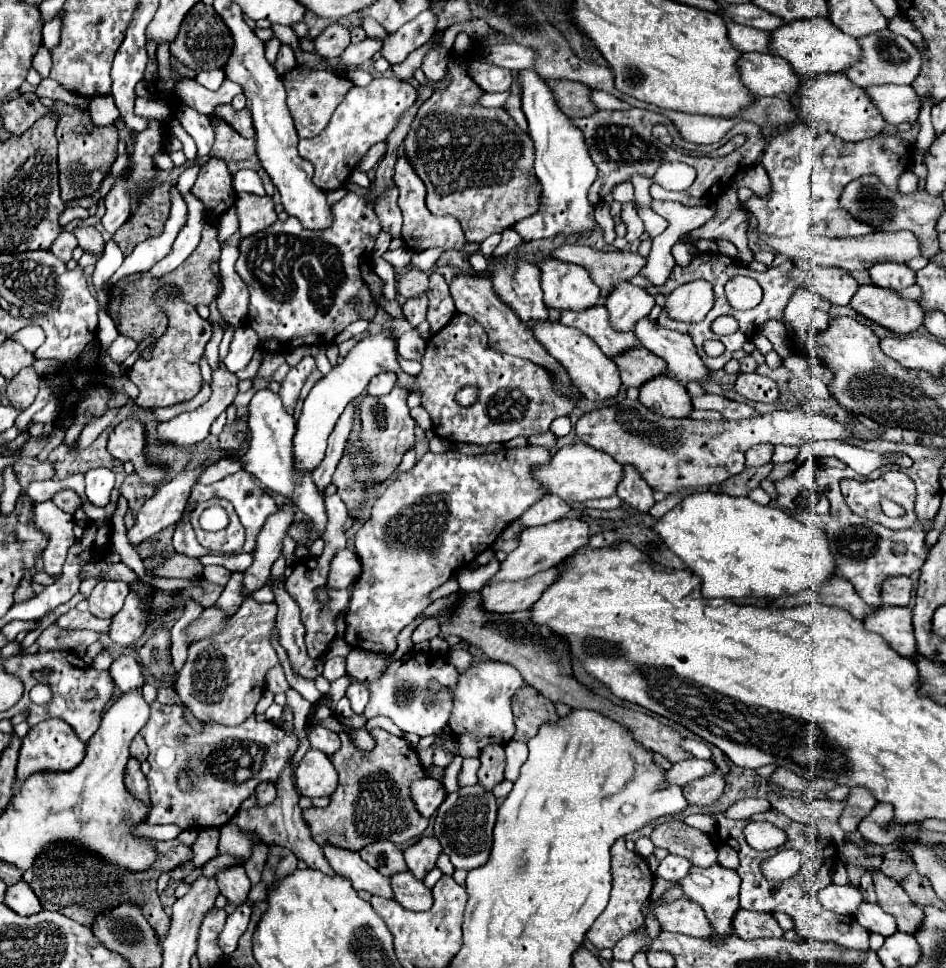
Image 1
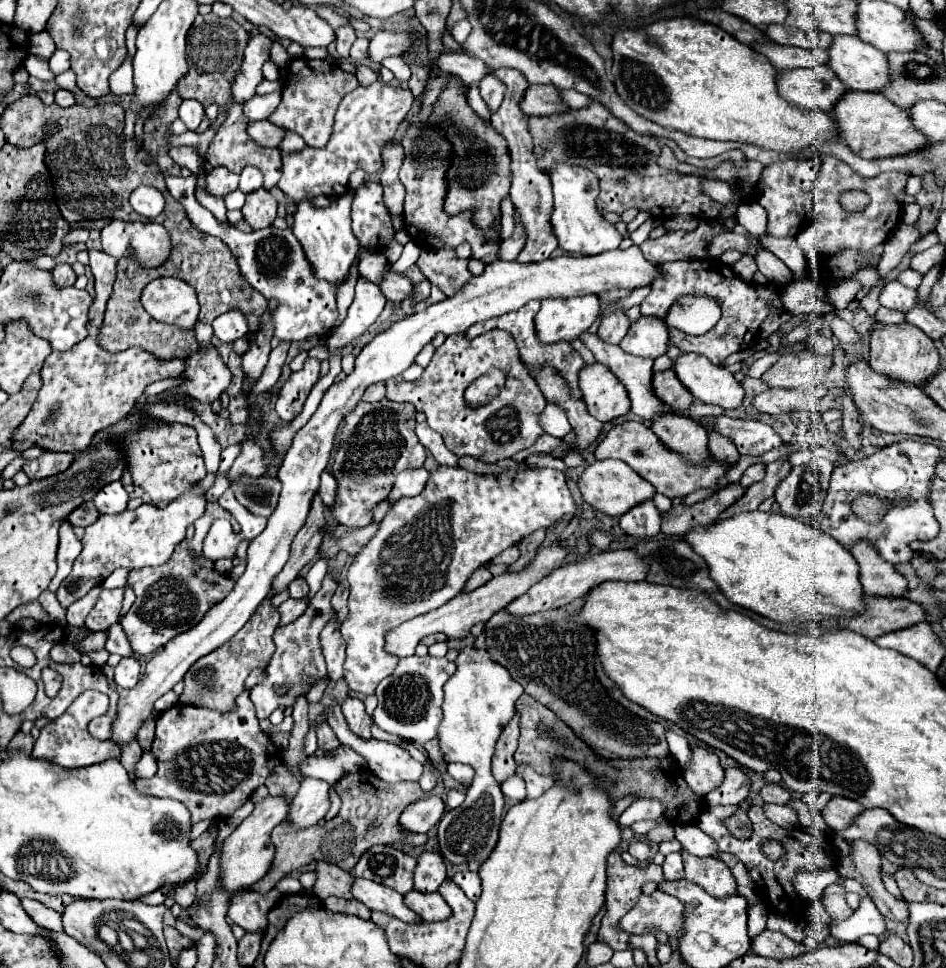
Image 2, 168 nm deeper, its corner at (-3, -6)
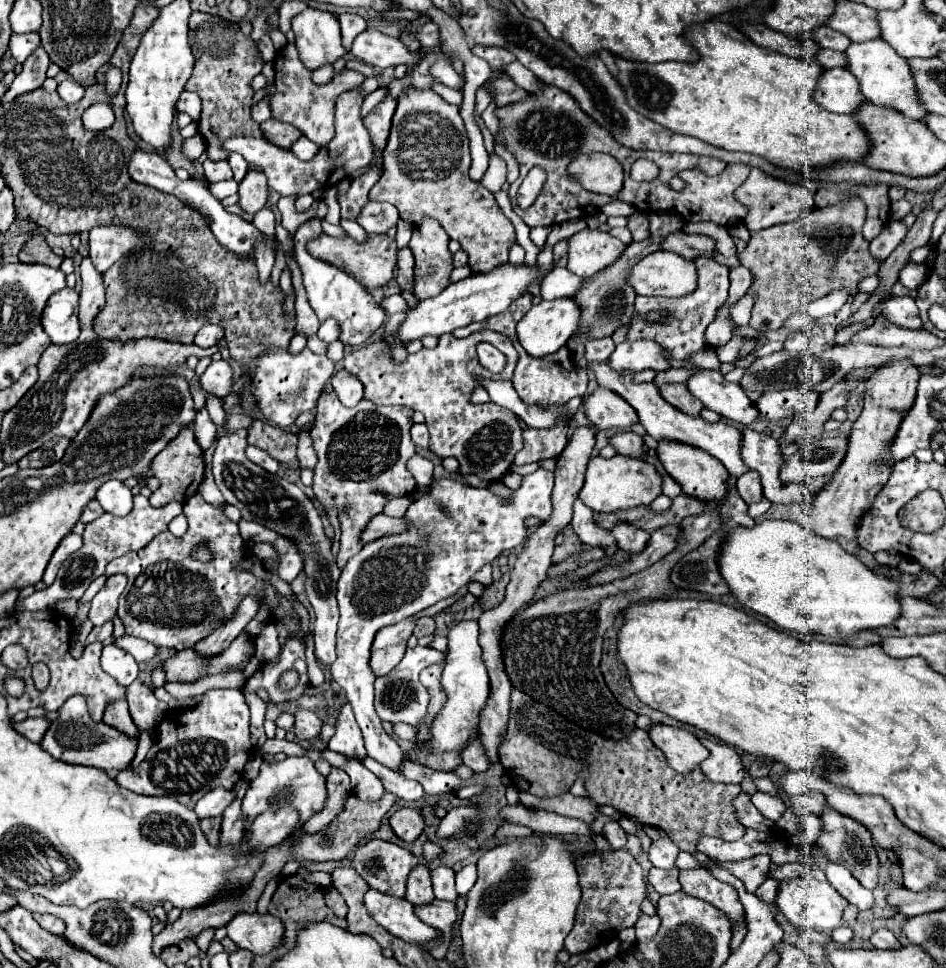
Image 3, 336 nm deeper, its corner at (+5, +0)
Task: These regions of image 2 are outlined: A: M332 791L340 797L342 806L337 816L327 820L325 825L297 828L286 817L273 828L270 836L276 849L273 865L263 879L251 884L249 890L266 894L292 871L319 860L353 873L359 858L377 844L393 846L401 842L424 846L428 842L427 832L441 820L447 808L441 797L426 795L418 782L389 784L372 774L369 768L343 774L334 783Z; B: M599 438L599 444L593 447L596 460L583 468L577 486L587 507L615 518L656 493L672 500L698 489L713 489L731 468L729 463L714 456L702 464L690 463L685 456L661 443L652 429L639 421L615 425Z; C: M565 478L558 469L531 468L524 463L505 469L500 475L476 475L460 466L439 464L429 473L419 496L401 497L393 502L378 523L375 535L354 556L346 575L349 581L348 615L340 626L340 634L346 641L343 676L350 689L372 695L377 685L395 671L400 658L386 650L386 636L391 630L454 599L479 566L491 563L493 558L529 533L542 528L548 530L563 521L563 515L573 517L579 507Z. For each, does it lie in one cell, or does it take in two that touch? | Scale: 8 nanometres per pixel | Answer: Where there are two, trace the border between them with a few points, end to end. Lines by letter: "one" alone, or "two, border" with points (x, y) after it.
A: two, border (426, 795), (411, 802), (400, 813), (398, 818), (398, 821), (408, 830), (426, 834)
B: two, border (596, 460), (609, 457), (623, 460), (644, 478), (656, 492)
C: one

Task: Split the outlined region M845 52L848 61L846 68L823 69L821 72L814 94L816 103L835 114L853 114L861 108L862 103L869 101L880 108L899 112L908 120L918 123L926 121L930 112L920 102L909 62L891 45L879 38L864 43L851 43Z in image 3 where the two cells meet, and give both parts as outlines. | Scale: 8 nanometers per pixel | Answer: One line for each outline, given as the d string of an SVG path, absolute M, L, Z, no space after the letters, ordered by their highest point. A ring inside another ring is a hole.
M873 39L864 43L851 43L846 52L846 68L858 79L861 94L870 104L880 108L890 108L908 120L923 123L930 112L920 102L916 81L908 60L904 59L883 39Z
M841 67L823 69L814 96L816 103L835 114L853 114L866 103L858 79Z

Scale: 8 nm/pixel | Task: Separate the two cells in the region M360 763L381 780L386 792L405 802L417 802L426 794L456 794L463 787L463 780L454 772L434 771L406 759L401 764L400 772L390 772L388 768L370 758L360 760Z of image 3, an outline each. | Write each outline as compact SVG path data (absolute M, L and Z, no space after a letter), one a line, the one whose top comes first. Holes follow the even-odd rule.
M370 758L360 760L360 763L363 763L368 771L374 773L381 780L386 792L392 793L396 799L417 802L425 797L426 793L418 781L409 780L400 772L390 772L388 768L378 764L378 761L370 760Z
M406 759L401 764L400 774L418 781L427 795L456 794L463 787L463 780L454 772L434 771Z

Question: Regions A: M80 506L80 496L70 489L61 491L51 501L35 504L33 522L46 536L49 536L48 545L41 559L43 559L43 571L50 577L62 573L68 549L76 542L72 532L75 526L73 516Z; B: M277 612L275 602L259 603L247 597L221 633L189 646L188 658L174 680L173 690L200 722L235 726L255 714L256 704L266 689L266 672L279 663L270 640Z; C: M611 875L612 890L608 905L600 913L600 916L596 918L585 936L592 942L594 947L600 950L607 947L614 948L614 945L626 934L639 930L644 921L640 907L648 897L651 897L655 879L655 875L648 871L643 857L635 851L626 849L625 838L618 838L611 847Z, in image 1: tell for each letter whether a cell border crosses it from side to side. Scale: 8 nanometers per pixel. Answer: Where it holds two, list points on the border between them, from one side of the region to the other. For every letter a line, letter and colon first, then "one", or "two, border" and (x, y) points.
A: two, border (51, 501), (62, 509), (73, 515)
B: one
C: one

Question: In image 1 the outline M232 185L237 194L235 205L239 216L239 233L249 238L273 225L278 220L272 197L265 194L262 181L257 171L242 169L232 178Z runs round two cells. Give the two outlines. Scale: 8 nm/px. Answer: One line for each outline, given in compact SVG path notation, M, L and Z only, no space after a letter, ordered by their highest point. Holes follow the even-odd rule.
M242 169L232 178L232 185L236 194L251 193L255 196L265 194L262 181L257 171L252 169Z
M251 193L237 194L235 205L238 209L239 233L242 238L249 238L254 233L261 232L278 220L274 201L266 194L261 196Z

